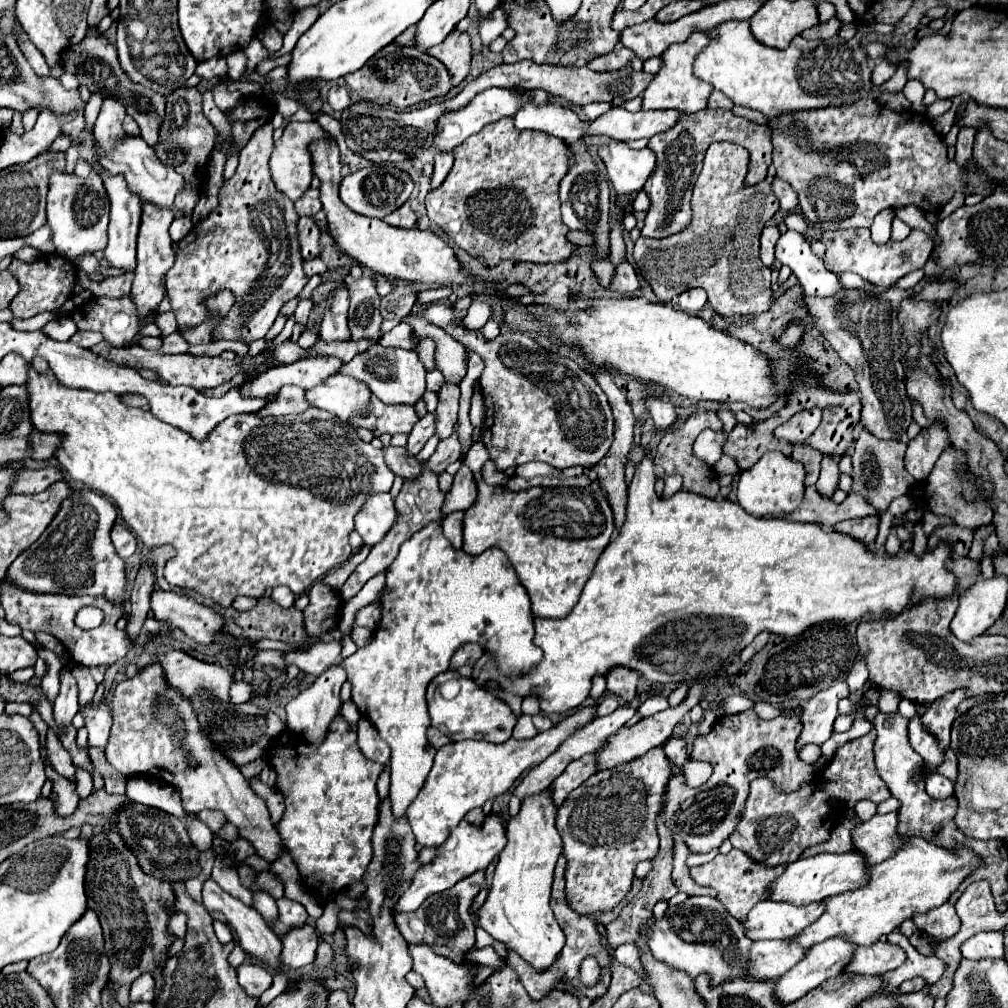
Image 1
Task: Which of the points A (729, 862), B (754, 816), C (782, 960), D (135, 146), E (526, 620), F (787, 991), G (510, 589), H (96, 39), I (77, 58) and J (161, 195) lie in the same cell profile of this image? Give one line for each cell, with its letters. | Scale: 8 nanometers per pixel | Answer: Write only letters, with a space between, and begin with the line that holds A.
A
B
C
D J
E G
F
H I

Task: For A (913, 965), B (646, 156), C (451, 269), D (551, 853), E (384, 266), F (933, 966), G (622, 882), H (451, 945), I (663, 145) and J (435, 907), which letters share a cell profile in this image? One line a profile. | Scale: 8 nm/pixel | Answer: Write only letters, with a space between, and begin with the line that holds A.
A F
B
C E
D
G
H J
I

